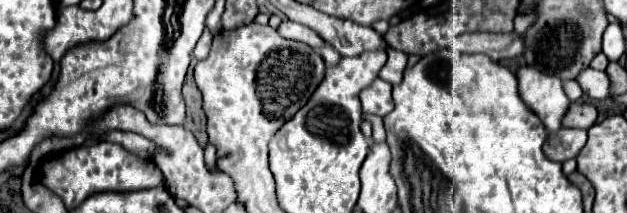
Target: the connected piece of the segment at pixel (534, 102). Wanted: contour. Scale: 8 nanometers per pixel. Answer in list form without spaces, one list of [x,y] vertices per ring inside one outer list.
[[[520,67],[516,77],[524,103],[540,117],[550,133],[558,131],[570,107],[570,99],[562,89],[562,81],[554,75],[544,75],[534,67]]]

